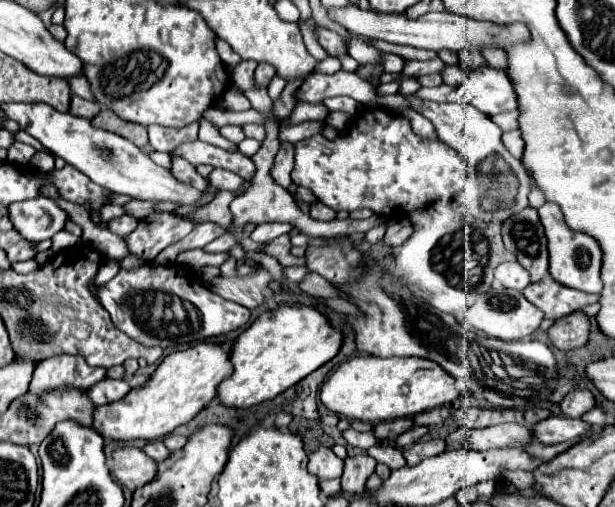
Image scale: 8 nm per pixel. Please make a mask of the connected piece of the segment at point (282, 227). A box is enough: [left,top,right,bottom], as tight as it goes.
[250,222,292,243]

